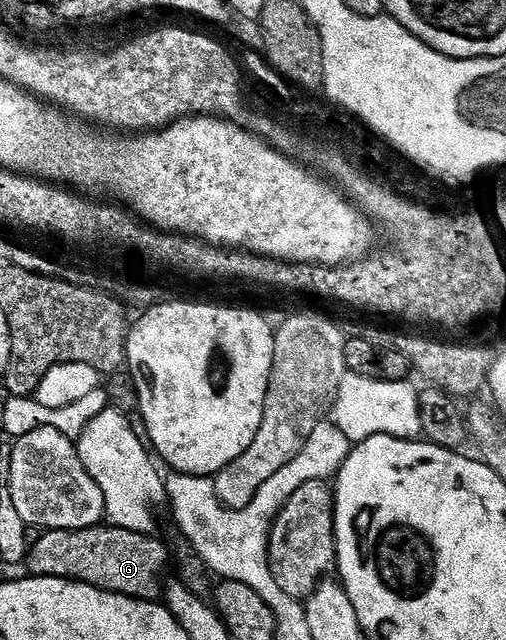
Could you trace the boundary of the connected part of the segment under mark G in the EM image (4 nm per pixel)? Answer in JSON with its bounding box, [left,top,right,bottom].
[25,525,169,601]

